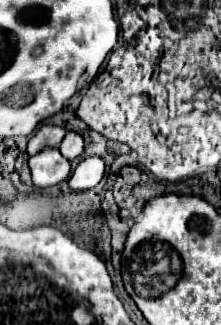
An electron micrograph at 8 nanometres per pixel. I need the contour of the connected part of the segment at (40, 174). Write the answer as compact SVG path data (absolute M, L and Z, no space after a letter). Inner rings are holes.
M45 148L43 152L29 158L29 168L33 176L33 184L39 188L55 186L67 180L71 172L71 164L67 158L61 156L57 148Z

